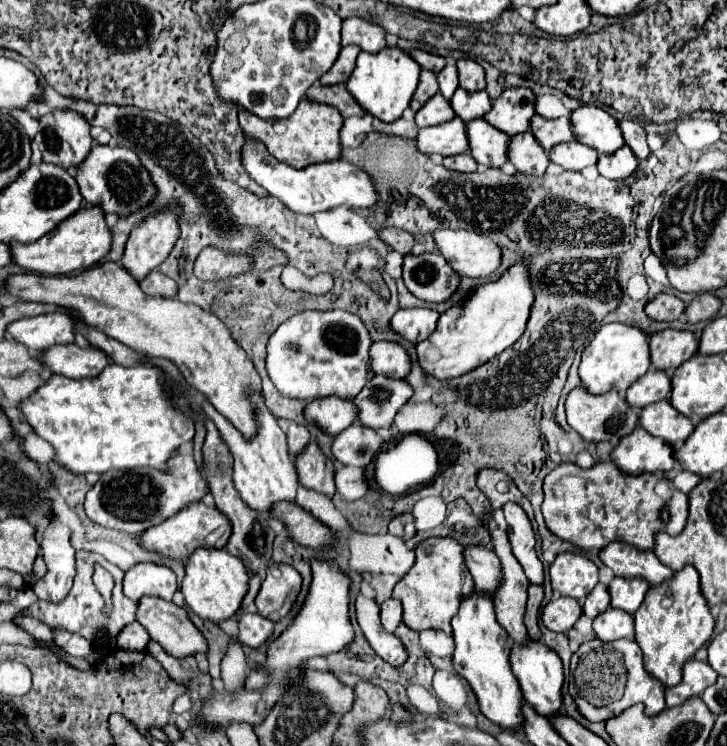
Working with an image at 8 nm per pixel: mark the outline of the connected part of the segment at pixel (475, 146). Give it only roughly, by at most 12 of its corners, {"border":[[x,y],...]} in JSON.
{"border":[[477,118],[467,126],[471,156],[501,168],[509,138]]}

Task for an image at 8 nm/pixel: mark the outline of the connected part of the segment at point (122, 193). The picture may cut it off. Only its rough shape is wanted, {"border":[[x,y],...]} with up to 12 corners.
{"border":[[95,146],[75,180],[87,204],[119,218],[157,196],[137,154]]}

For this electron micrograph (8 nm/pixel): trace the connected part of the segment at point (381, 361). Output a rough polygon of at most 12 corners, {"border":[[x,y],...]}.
{"border":[[373,342],[375,374],[405,378],[411,358],[399,342]]}

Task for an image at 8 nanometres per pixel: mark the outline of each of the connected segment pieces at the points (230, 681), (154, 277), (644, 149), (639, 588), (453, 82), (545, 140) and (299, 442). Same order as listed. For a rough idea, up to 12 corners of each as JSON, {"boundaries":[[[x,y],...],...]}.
{"boundaries":[[[231,636],[221,660],[227,692],[241,690],[247,676],[243,644]],[[153,270],[139,286],[147,296],[177,296],[177,284]],[[619,120],[625,144],[639,160],[647,158],[645,128]],[[613,578],[609,584],[611,606],[635,614],[649,582]],[[455,62],[437,74],[441,94],[449,100],[457,90]],[[533,116],[531,134],[549,152],[573,140],[567,118]],[[277,420],[295,456],[307,442],[309,430],[293,420]]]}

